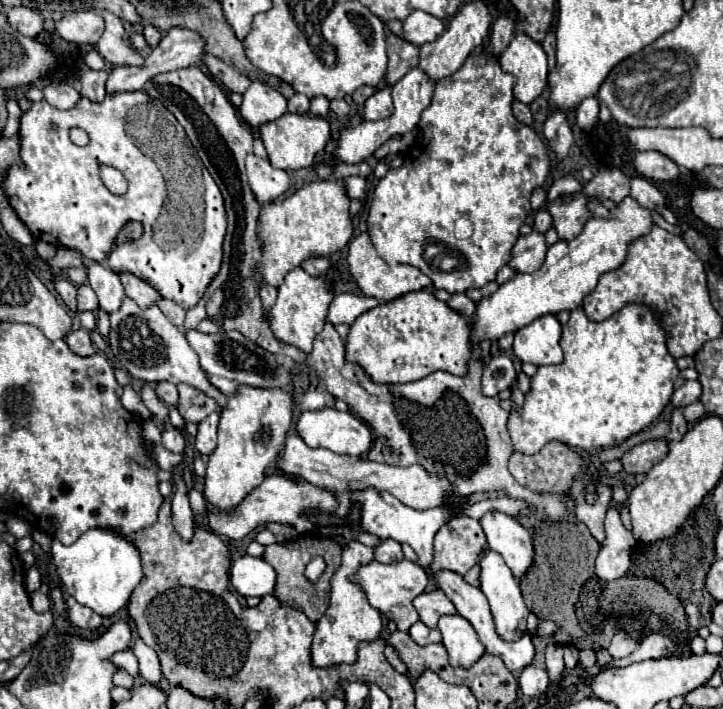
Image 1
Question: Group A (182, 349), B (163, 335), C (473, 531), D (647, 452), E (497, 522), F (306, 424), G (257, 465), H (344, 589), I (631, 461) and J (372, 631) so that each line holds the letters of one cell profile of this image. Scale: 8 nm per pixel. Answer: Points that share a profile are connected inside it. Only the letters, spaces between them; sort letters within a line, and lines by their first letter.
A B
C
D I
E
F
G
H J

